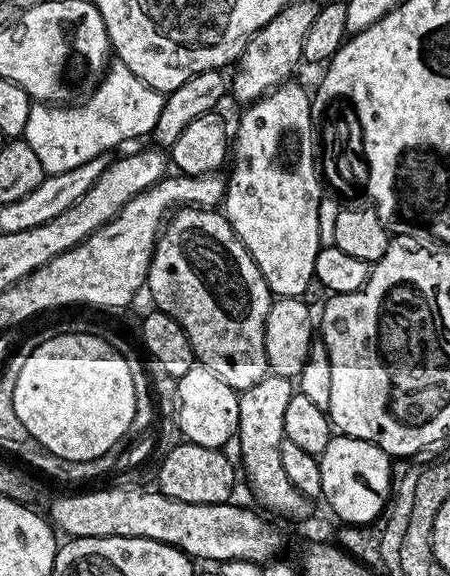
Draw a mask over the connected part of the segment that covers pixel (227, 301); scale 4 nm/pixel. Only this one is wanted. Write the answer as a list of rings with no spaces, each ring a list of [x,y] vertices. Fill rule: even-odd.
[[[183,207],[167,219],[154,246],[145,290],[154,298],[153,306],[177,319],[184,333],[188,333],[197,362],[216,373],[216,377],[223,379],[229,387],[240,393],[266,376],[264,323],[272,302],[270,286],[221,210]]]

